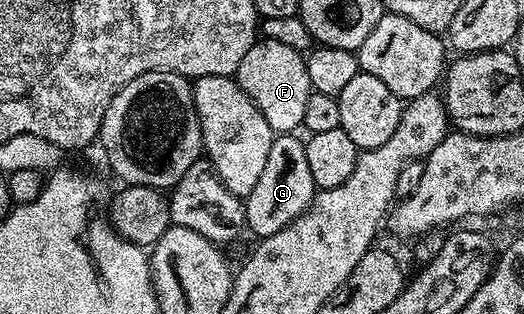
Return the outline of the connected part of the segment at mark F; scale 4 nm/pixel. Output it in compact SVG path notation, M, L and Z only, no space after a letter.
M266 38L258 39L243 54L235 73L237 85L251 98L254 106L261 111L263 118L273 127L274 133L293 134L303 125L303 113L307 107L307 98L314 92L307 78L305 56L295 49Z

